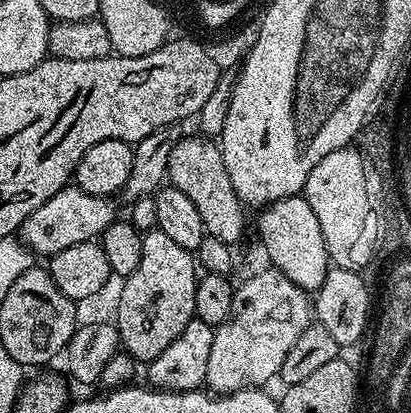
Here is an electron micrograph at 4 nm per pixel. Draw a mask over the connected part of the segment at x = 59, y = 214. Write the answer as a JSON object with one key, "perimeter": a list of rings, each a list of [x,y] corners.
{"perimeter":[[[68,185],[53,197],[49,197],[45,205],[29,213],[29,217],[25,217],[21,228],[21,242],[36,256],[50,257],[61,253],[61,249],[69,249],[73,245],[98,240],[103,230],[110,223],[116,222],[115,207],[111,203],[114,202],[110,198],[90,195],[80,187]]]}

